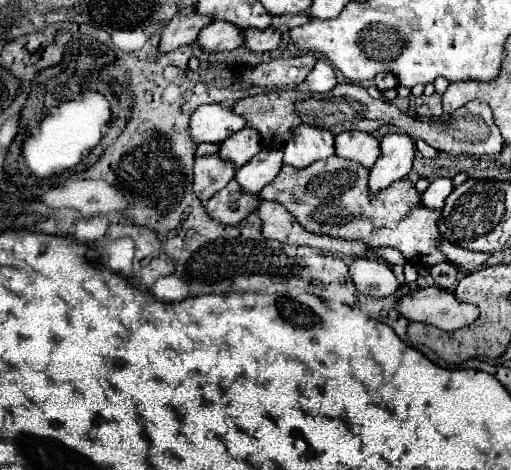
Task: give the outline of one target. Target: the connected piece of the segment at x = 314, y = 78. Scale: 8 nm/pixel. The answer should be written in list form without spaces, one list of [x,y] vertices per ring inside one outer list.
[[[318,61],[316,67],[312,69],[312,73],[306,77],[306,85],[314,93],[328,93],[336,87],[336,83],[338,83],[338,79],[334,75],[334,69],[326,61]]]

